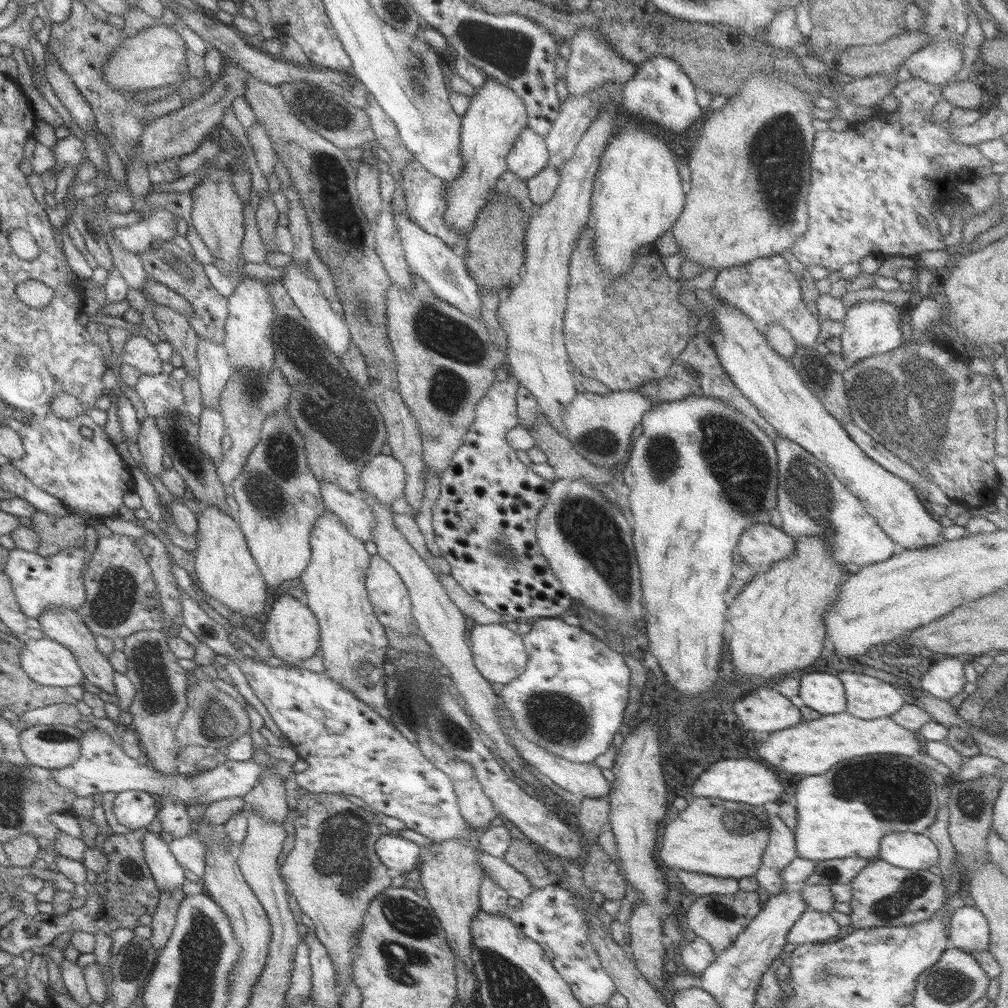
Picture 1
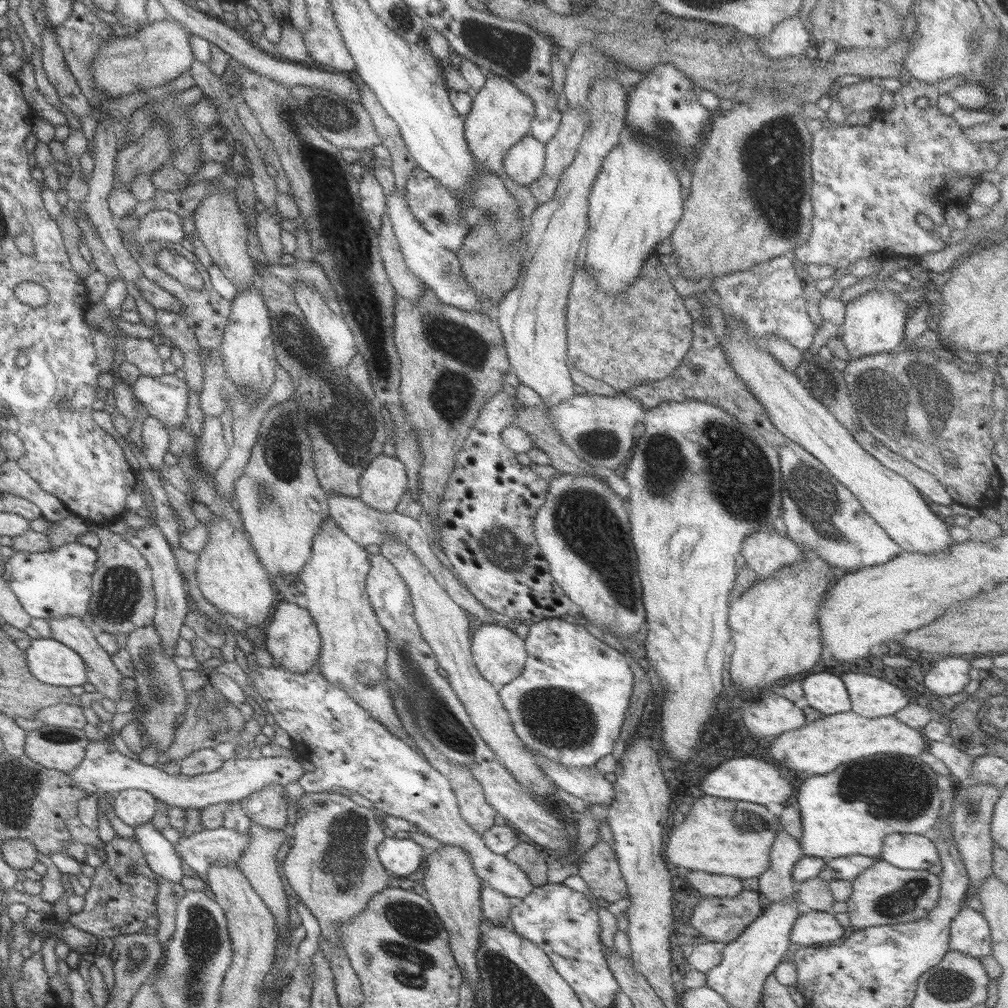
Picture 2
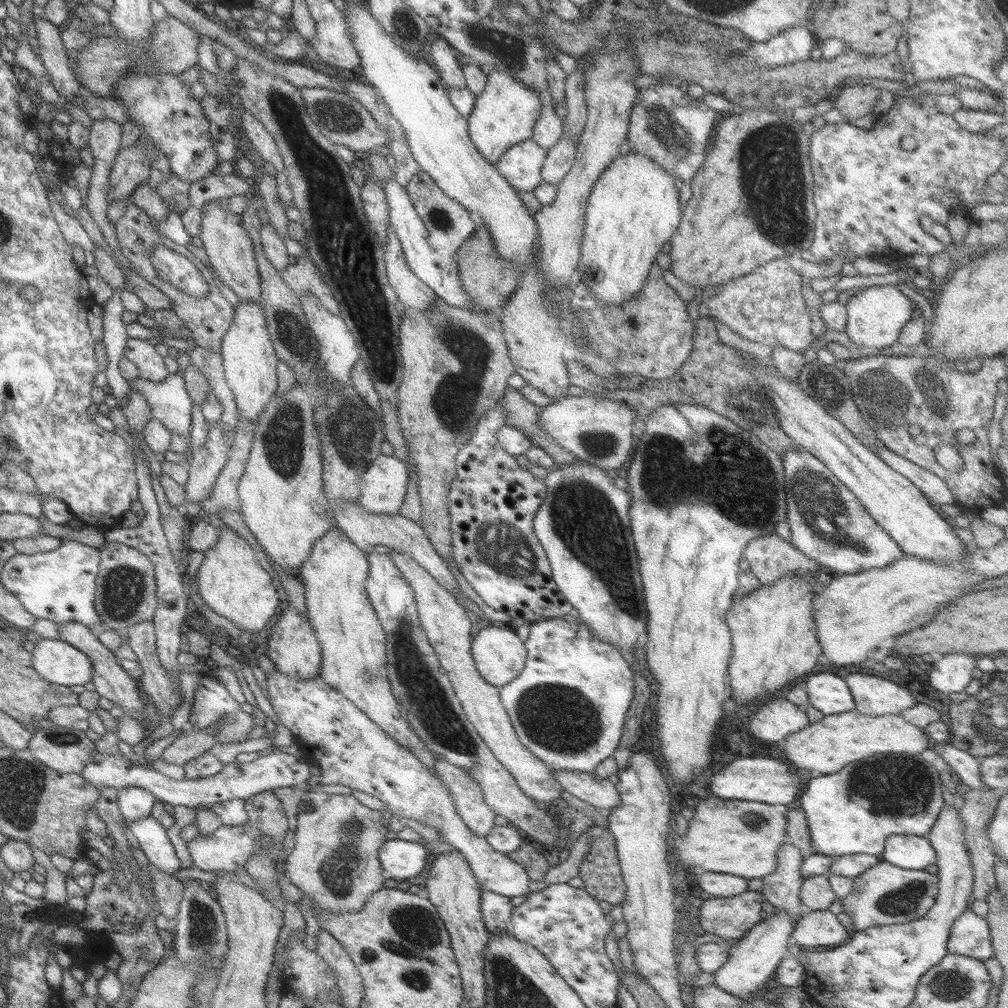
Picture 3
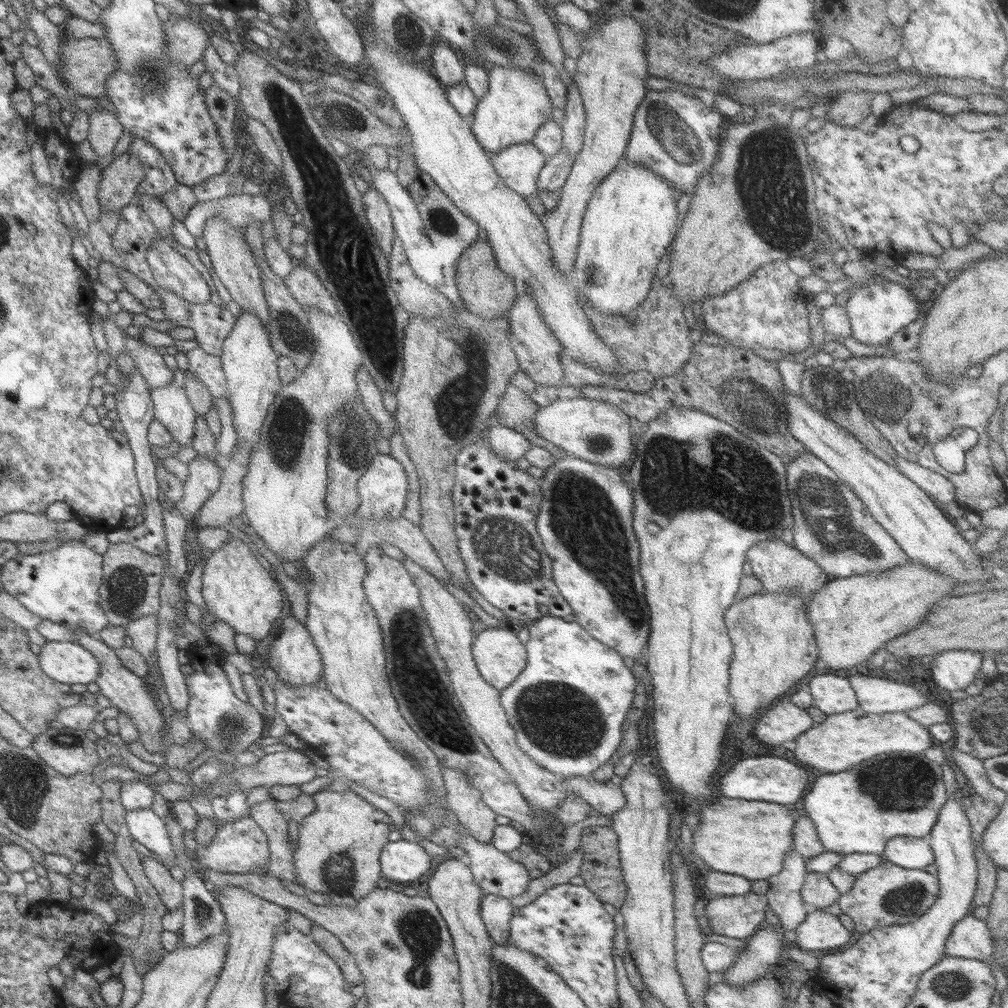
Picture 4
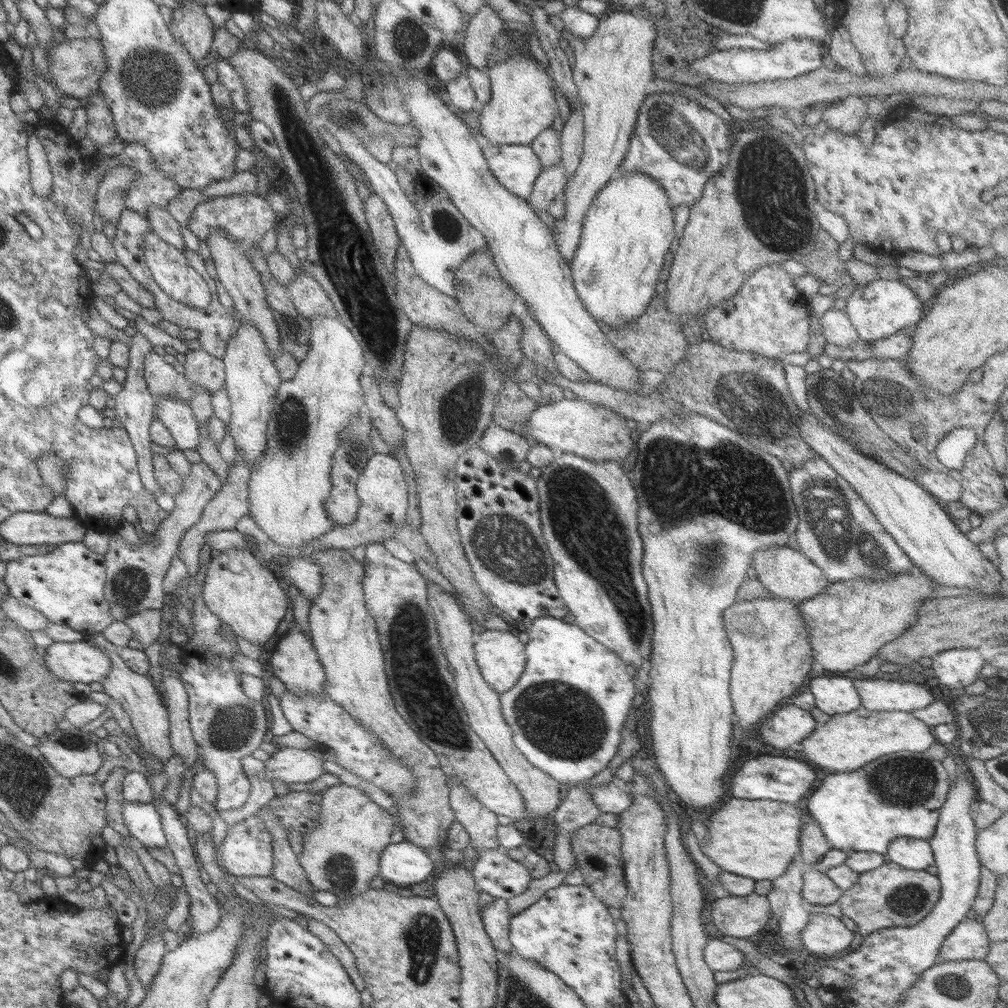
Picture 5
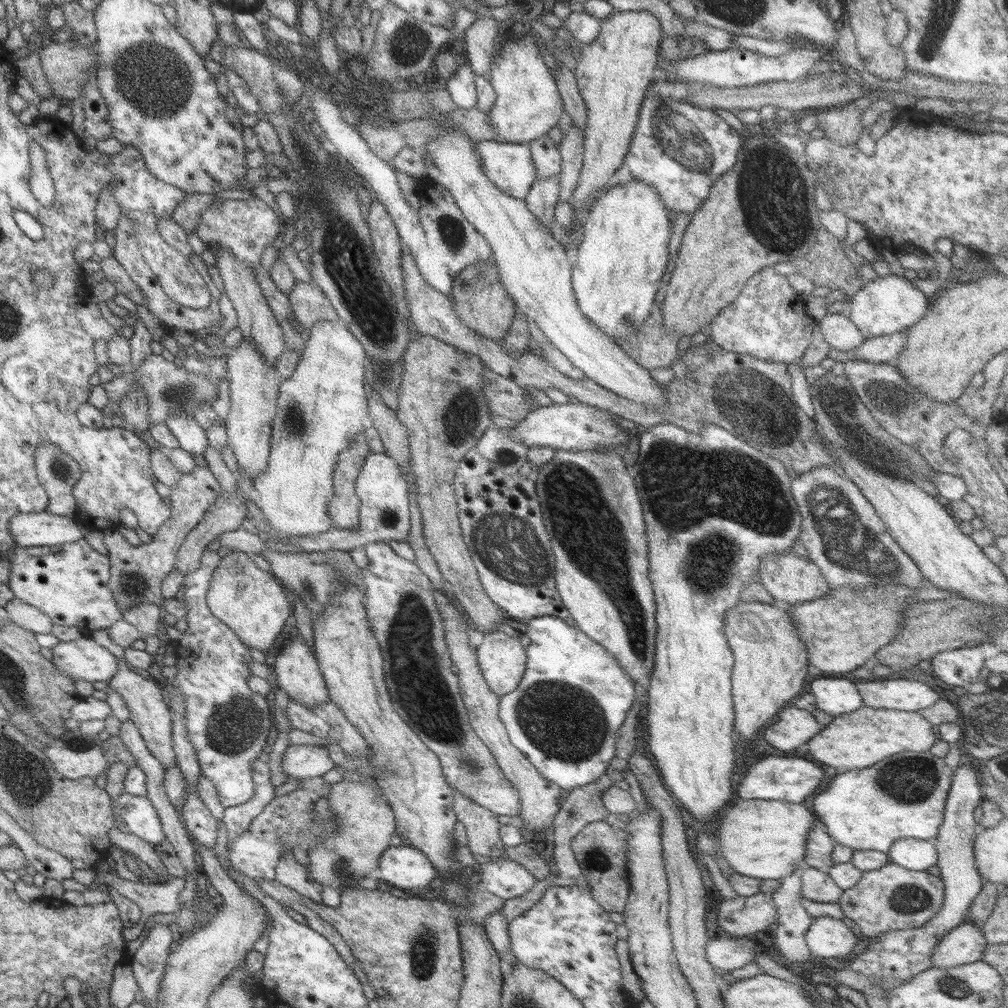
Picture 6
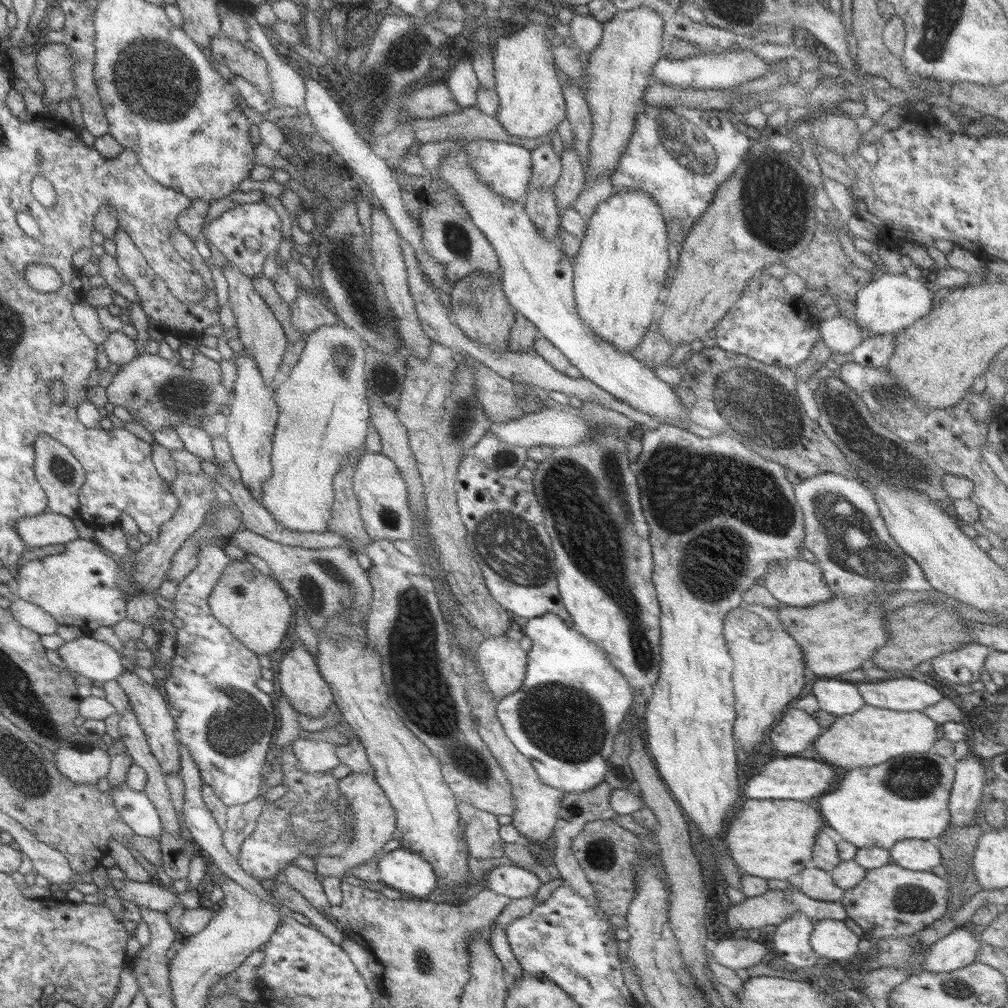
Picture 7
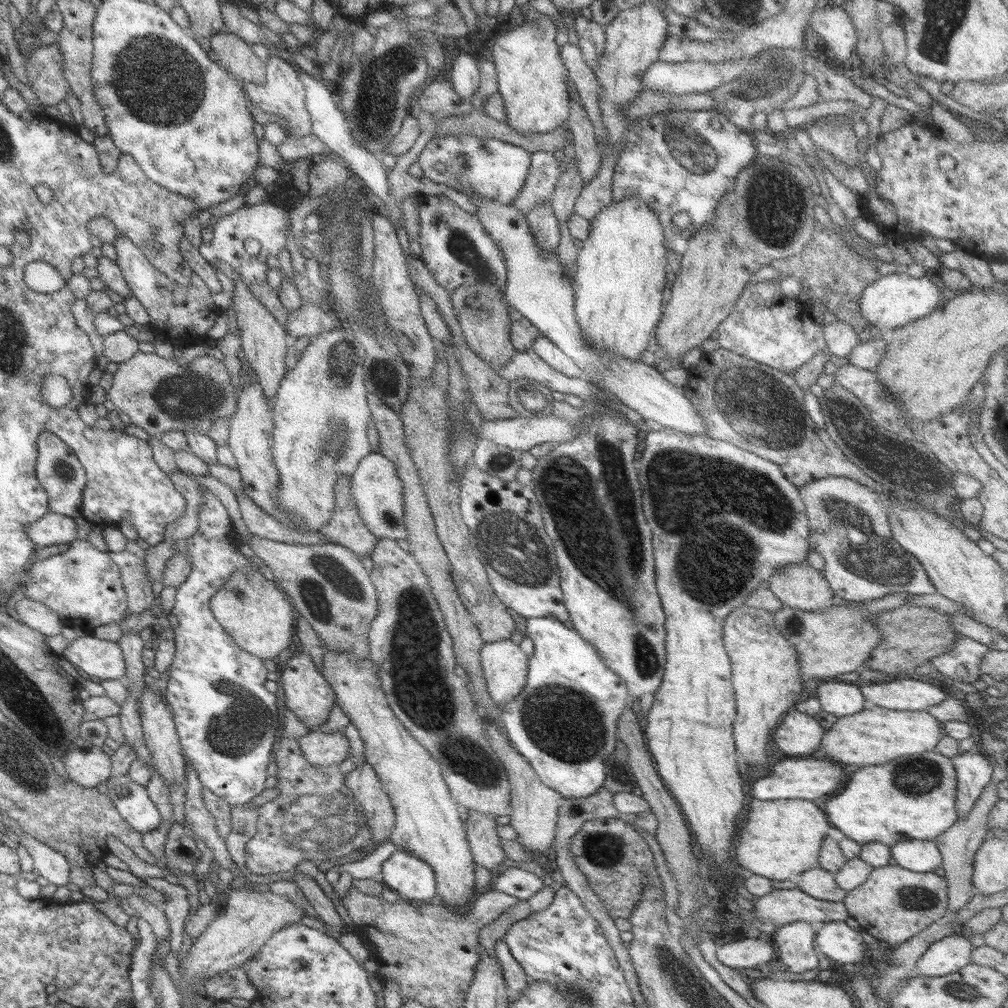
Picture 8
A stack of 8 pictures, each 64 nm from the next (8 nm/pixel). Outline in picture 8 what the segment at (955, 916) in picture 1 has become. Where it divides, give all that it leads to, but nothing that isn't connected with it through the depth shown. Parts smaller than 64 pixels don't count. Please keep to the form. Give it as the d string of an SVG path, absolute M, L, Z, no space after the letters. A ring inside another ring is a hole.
M962 931L933 942L916 962L920 977L942 977L970 964L974 946L970 936Z

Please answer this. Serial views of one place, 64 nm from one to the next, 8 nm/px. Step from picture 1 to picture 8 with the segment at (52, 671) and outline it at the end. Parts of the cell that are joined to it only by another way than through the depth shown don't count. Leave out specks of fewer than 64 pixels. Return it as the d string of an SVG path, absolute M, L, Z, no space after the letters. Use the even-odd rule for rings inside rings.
M82 633L80 637L69 641L61 656L72 666L101 681L122 681L126 674L121 648L114 641L100 640L99 637Z

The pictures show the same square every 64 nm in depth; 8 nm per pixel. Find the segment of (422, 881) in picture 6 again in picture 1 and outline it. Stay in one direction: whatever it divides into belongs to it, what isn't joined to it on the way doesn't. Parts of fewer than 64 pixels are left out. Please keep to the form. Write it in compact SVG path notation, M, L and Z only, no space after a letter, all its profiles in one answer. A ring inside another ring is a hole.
M384 834L375 844L375 853L380 862L390 870L410 872L419 860L421 848L402 837Z

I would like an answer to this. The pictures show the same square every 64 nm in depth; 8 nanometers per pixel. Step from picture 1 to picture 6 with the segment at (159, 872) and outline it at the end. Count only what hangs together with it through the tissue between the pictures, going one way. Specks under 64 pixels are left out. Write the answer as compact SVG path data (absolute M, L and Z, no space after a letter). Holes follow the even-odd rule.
M122 791L117 798L117 811L130 835L154 846L165 838L158 814L146 795L132 796Z

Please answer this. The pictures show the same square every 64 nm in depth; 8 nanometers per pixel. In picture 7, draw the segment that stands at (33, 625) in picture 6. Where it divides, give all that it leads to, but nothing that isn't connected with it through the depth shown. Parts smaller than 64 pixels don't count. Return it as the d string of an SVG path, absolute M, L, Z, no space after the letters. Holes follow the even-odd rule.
M14 599L8 610L22 626L39 635L54 634L59 630L59 624L51 614L27 600Z

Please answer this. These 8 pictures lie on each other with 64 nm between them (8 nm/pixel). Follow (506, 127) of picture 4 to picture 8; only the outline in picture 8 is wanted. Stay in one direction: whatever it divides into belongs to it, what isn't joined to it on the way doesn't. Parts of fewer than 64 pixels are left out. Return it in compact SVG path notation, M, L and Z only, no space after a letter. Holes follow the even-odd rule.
M549 13L545 15L538 15L535 18L529 18L522 25L510 25L508 24L504 31L496 33L496 40L491 45L492 48L492 62L495 64L497 70L497 79L498 79L498 93L502 95L505 104L505 117L507 118L507 122L514 130L517 130L521 133L543 133L550 132L555 128L558 128L564 121L569 120L570 116L570 92L568 92L568 86L566 82L569 80L567 68L564 66L564 63L561 59L561 46L556 43L556 34L558 33L559 28L557 23L553 21L553 18L549 17Z

